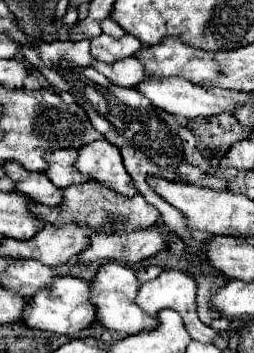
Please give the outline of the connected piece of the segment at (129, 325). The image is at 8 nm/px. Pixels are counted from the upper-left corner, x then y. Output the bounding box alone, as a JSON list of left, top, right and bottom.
[90,262,158,334]

